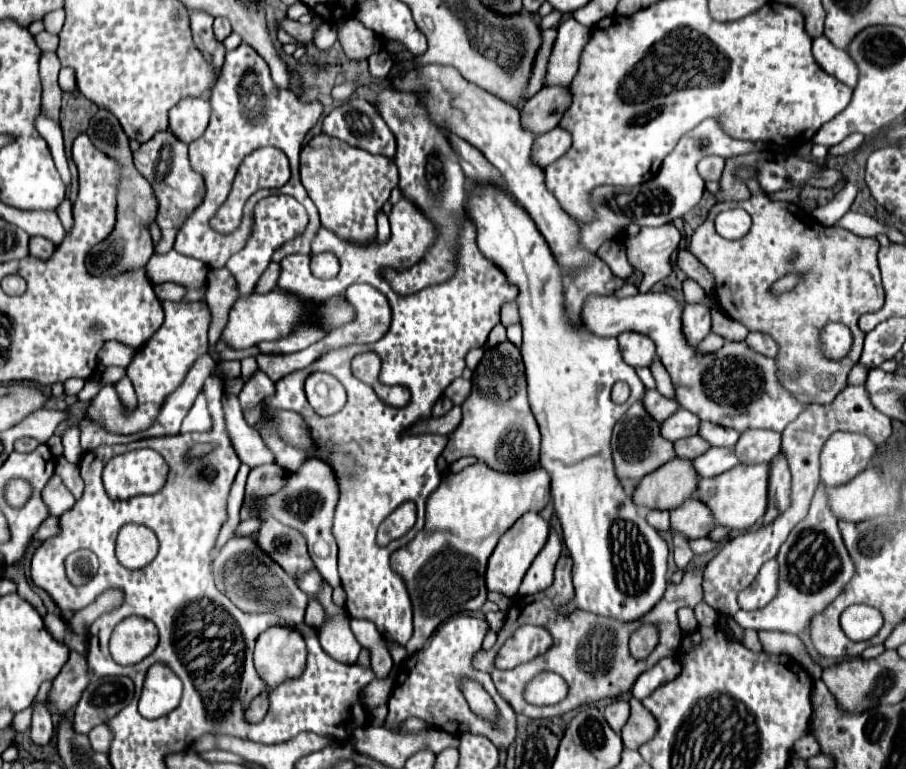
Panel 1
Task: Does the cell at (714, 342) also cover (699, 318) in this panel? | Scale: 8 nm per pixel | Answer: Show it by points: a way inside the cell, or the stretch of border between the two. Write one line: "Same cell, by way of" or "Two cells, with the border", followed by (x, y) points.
Two cells, with the border (695, 348), (711, 332)

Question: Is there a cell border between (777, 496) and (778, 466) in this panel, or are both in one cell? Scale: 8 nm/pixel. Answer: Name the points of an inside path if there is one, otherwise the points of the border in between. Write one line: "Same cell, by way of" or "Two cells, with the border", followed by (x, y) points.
Same cell, by way of (778, 496)

